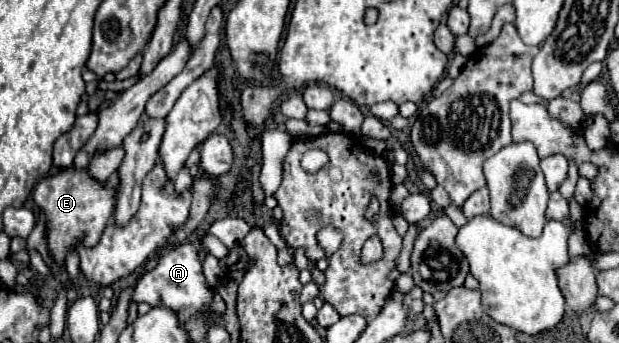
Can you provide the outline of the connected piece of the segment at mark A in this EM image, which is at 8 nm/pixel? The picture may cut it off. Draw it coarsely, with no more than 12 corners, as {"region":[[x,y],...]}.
{"region":[[203,238],[161,256],[133,302],[167,306],[187,322],[211,302]]}

